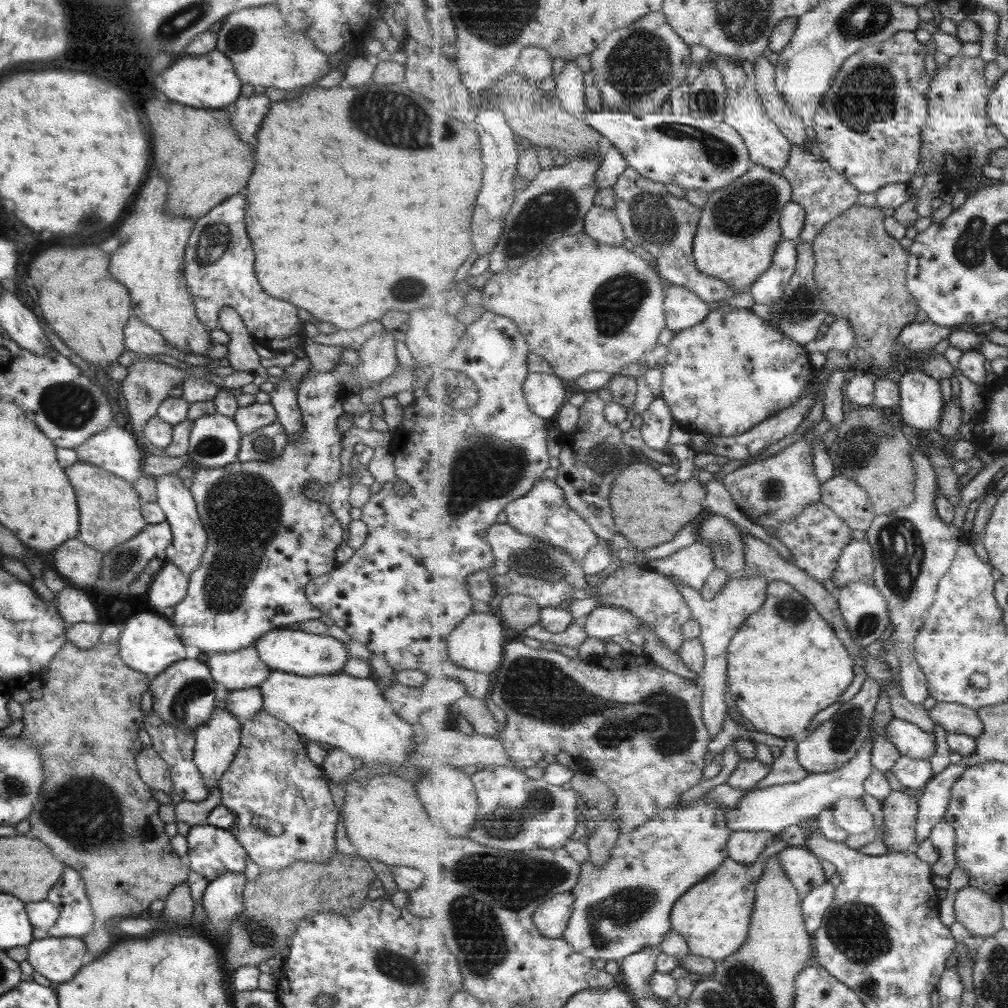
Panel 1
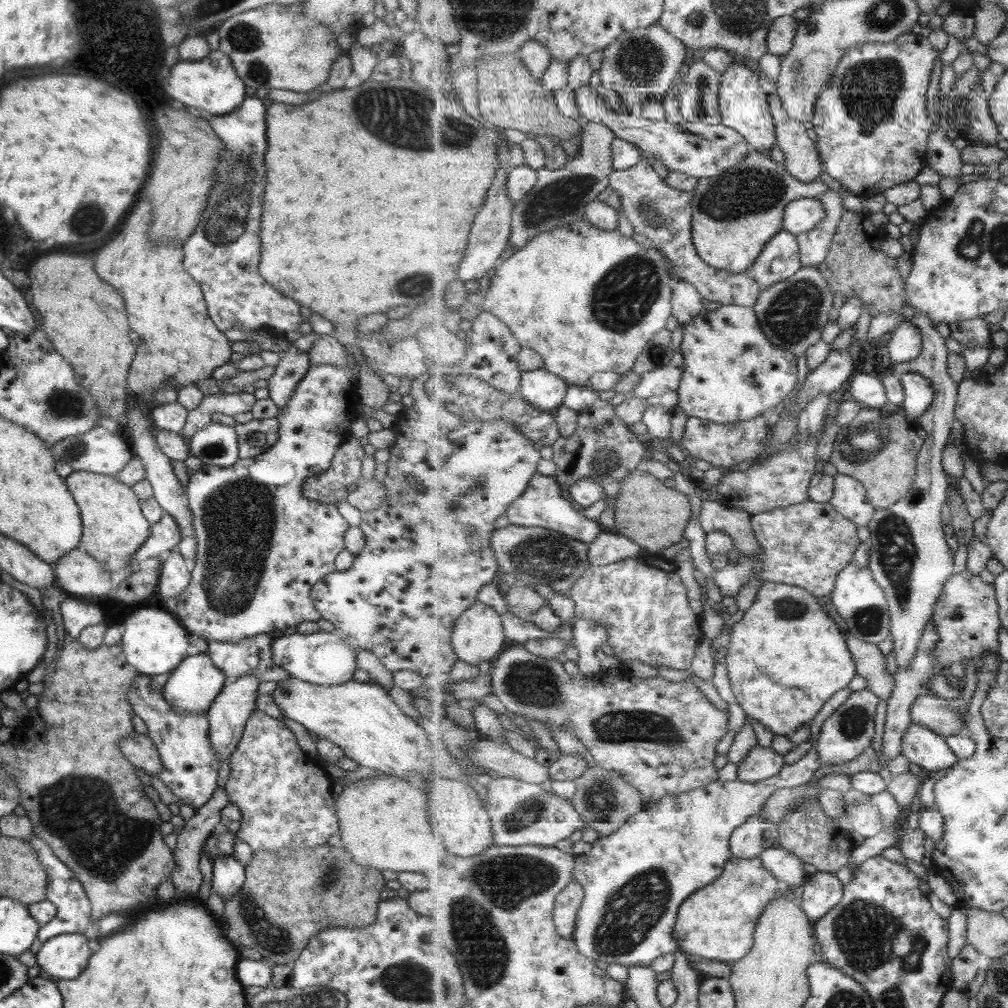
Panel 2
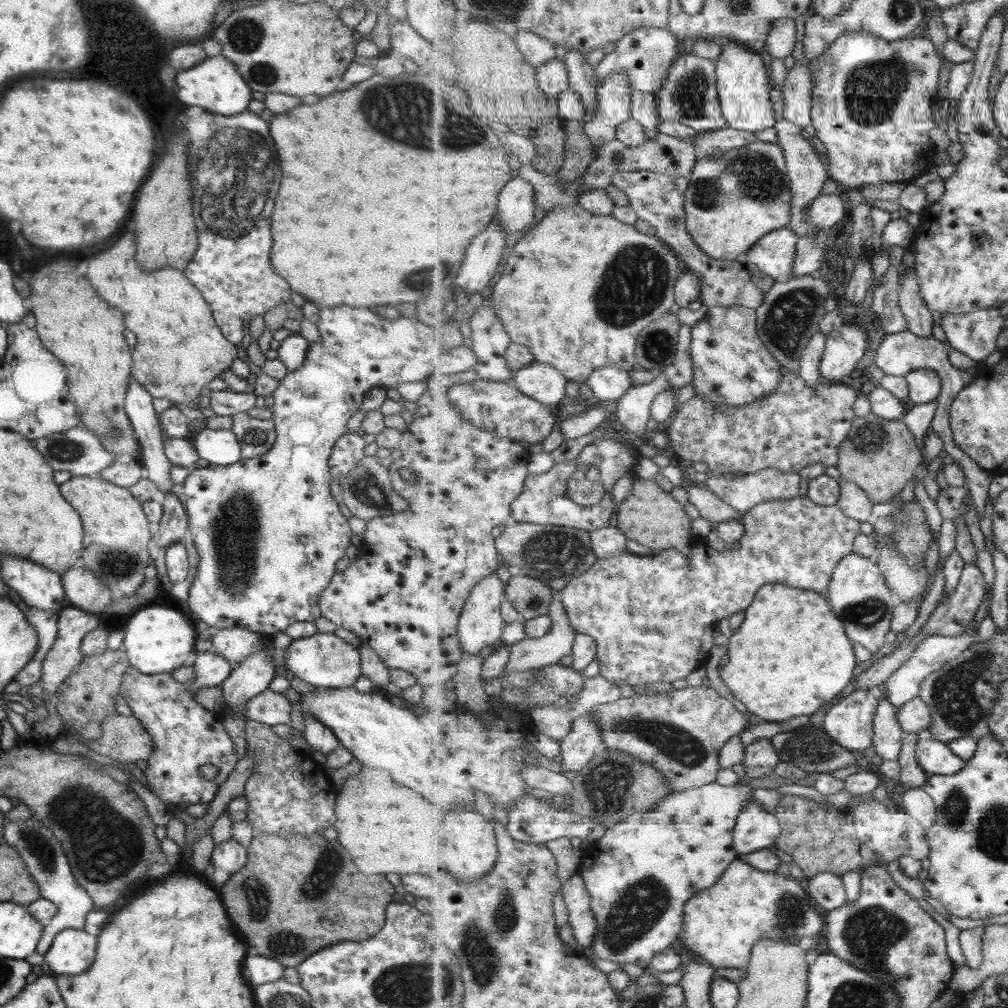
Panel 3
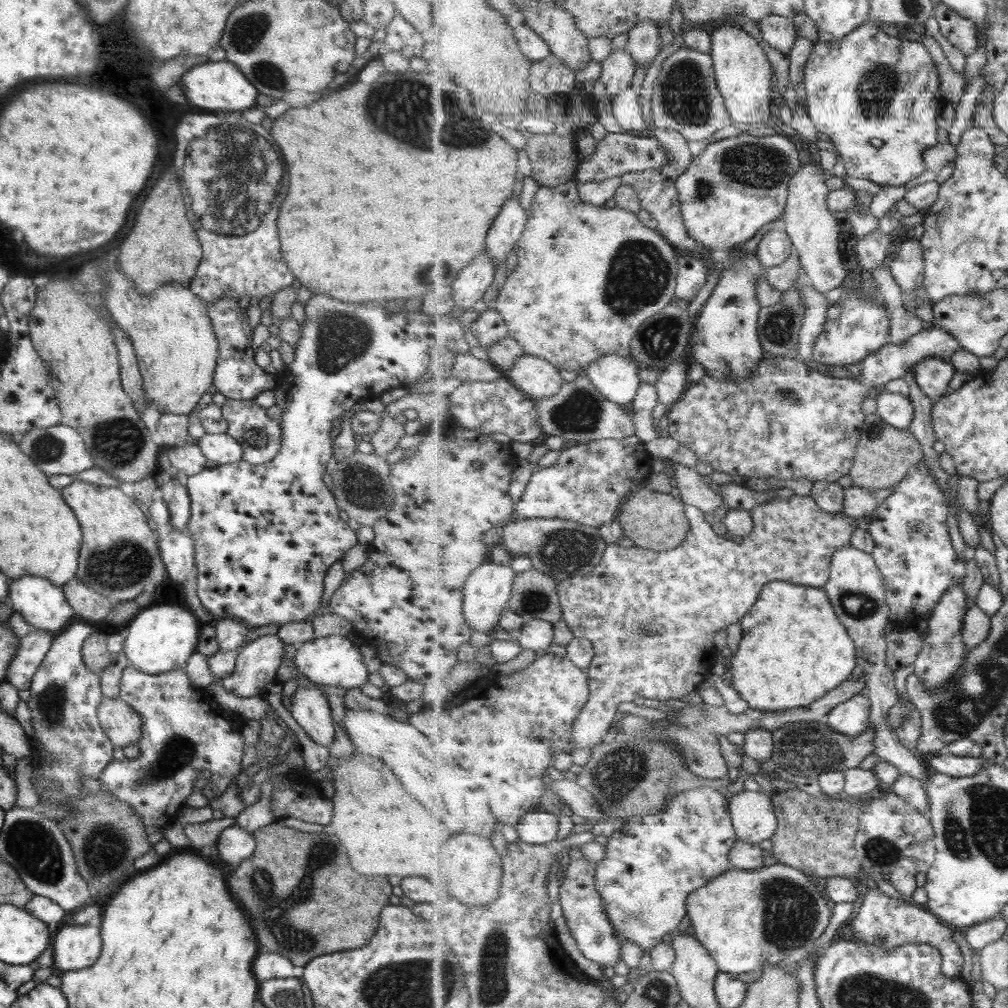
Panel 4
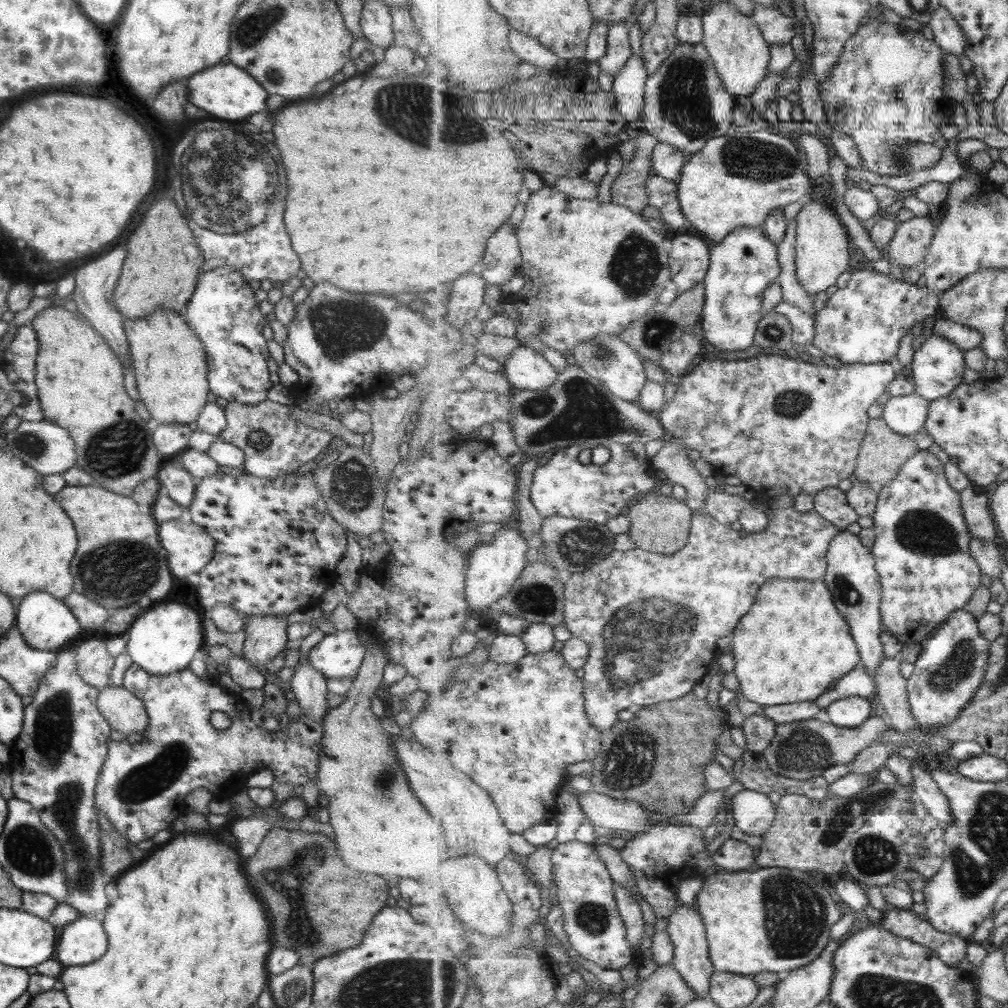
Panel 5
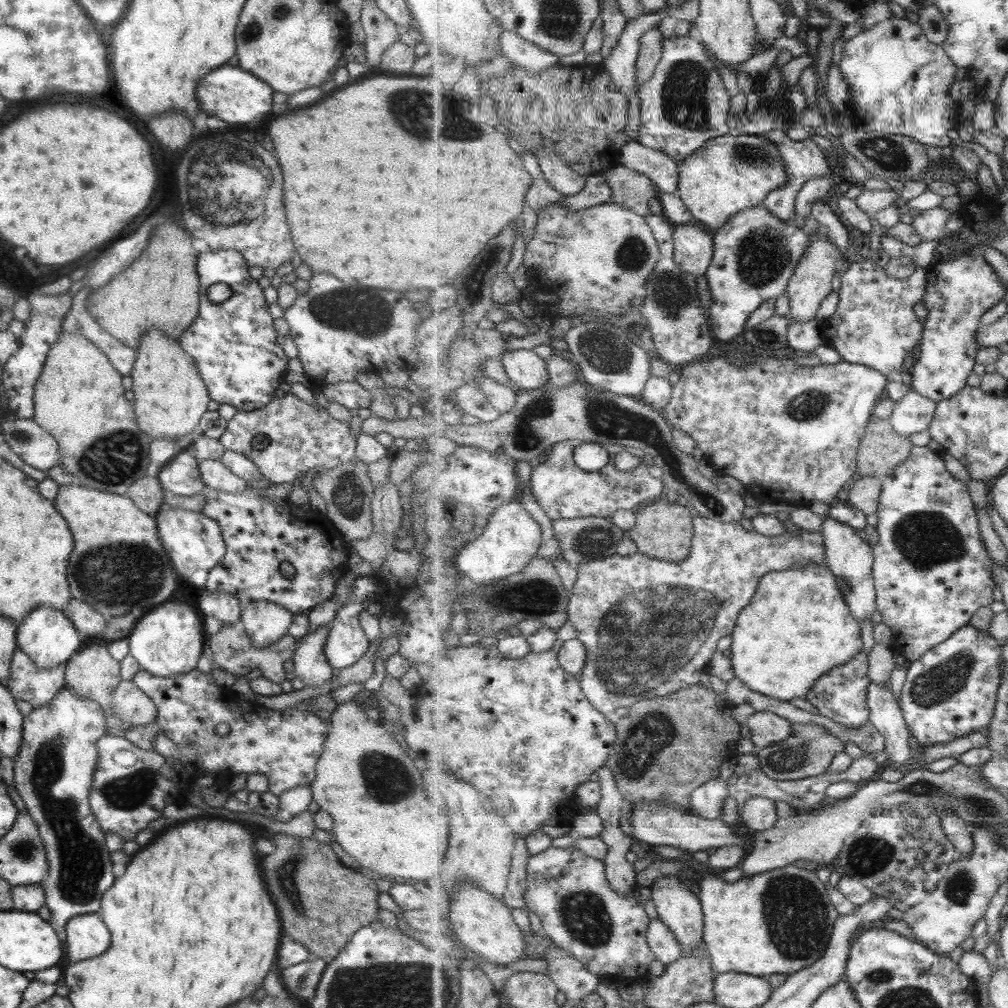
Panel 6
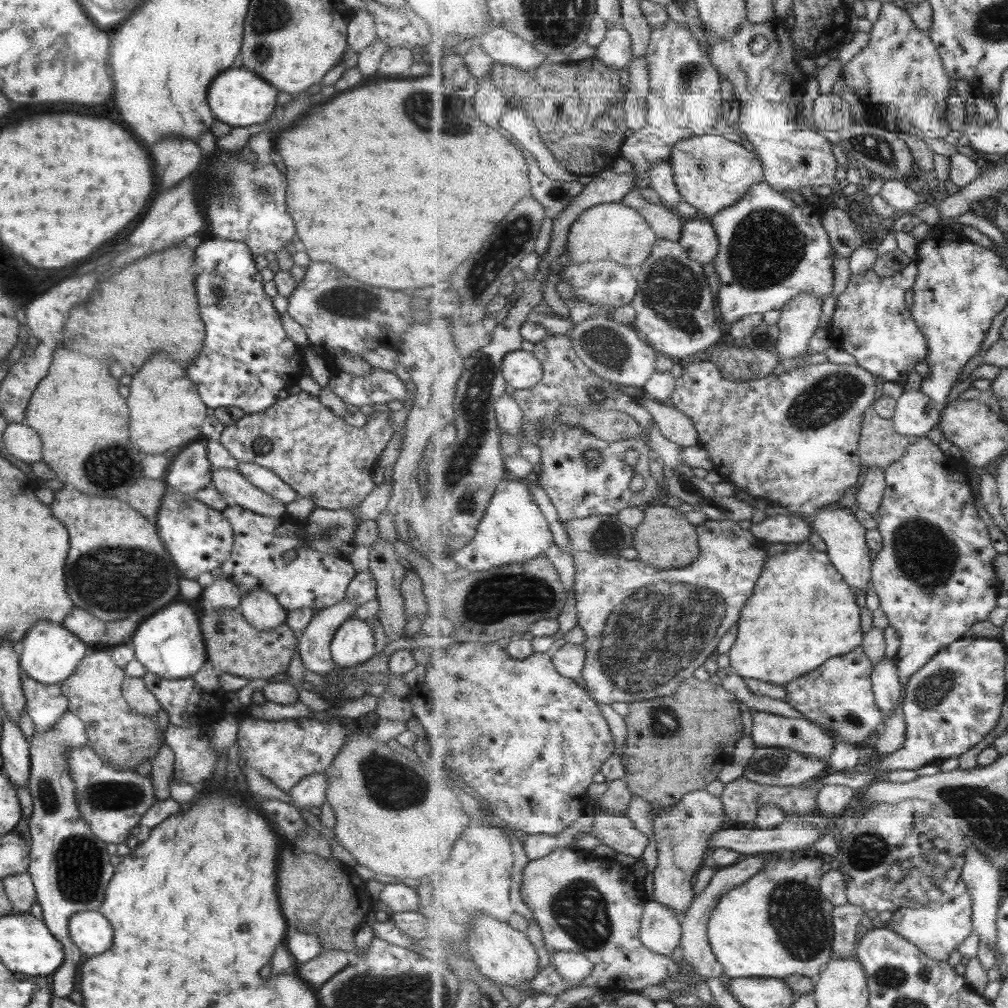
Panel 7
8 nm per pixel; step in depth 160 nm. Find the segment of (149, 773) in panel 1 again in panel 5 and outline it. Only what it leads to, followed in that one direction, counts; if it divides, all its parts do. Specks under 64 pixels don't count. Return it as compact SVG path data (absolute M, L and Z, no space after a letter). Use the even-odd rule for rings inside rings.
M107 685L96 696L96 707L111 730L121 734L140 734L148 725L143 703L123 687Z

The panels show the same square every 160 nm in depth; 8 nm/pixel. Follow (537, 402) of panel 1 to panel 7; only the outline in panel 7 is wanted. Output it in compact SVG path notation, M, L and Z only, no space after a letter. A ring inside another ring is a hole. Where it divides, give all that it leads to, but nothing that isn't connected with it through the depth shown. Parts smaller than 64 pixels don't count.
M522 348L505 355L502 373L515 389L533 389L544 377L542 362Z

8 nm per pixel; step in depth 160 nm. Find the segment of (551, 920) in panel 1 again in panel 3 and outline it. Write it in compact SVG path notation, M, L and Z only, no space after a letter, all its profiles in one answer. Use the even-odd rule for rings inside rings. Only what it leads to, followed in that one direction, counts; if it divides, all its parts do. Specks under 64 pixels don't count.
M576 873L563 883L562 898L568 909L568 922L574 938L588 951L597 942L599 923L591 912L591 896L581 874Z

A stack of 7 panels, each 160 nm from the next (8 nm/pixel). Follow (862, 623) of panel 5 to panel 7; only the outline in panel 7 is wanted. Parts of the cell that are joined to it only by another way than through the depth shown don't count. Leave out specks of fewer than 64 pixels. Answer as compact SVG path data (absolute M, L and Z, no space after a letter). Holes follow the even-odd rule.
M855 507L844 508L844 510L824 510L813 516L812 524L817 534L826 541L827 553L837 571L846 578L851 586L867 592L867 588L871 586L869 580L872 580L874 562L871 562L871 556L869 556L872 550L866 538L867 528L859 522L858 516L855 515Z

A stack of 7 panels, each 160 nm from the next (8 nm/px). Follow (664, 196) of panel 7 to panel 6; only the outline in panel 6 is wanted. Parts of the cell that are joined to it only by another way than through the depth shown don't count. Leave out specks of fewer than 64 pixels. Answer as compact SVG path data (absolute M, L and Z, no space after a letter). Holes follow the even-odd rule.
M631 140L629 144L621 148L619 161L648 176L659 193L677 193L681 164L670 158L669 155Z

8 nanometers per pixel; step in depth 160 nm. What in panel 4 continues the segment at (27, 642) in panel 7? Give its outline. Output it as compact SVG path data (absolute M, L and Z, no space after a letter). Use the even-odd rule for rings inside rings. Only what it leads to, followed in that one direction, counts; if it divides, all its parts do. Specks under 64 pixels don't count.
M27 575L9 580L7 598L10 600L11 608L14 612L21 613L27 625L33 626L35 630L47 632L51 636L59 634L75 618L72 608L64 597L62 587L52 585L46 578Z

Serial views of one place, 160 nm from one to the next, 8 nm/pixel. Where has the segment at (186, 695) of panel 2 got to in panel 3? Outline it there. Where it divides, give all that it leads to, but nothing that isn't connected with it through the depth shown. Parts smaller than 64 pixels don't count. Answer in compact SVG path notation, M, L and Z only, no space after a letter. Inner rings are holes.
M207 651L196 654L192 669L192 681L184 685L188 694L194 696L195 692L201 688L211 688L221 684L232 668L224 658L213 651Z

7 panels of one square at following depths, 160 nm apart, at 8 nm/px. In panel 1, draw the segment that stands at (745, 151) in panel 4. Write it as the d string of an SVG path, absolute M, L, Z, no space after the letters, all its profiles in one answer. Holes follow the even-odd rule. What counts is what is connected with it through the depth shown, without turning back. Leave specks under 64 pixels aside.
M755 164L733 184L710 193L709 202L702 209L698 233L694 238L694 257L698 269L706 275L723 279L731 289L745 292L767 272L774 261L776 250L783 239L780 218L782 210L794 194L794 187L782 175L762 164Z

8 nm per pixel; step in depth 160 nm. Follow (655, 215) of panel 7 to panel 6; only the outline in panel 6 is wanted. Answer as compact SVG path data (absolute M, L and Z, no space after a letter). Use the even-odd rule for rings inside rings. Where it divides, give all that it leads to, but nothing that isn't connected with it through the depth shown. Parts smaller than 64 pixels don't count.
M623 164L601 172L600 176L611 188L609 203L629 207L644 217L653 215L649 200L658 196L659 190L648 176Z

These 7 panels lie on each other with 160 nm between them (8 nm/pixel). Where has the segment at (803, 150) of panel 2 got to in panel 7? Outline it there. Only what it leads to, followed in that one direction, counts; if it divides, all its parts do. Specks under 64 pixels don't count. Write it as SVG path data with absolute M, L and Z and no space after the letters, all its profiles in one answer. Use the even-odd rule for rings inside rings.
M801 294L785 305L778 322L780 335L775 353L780 357L779 370L795 366L793 358L805 357L810 351L810 340L821 324L821 304L813 294Z

